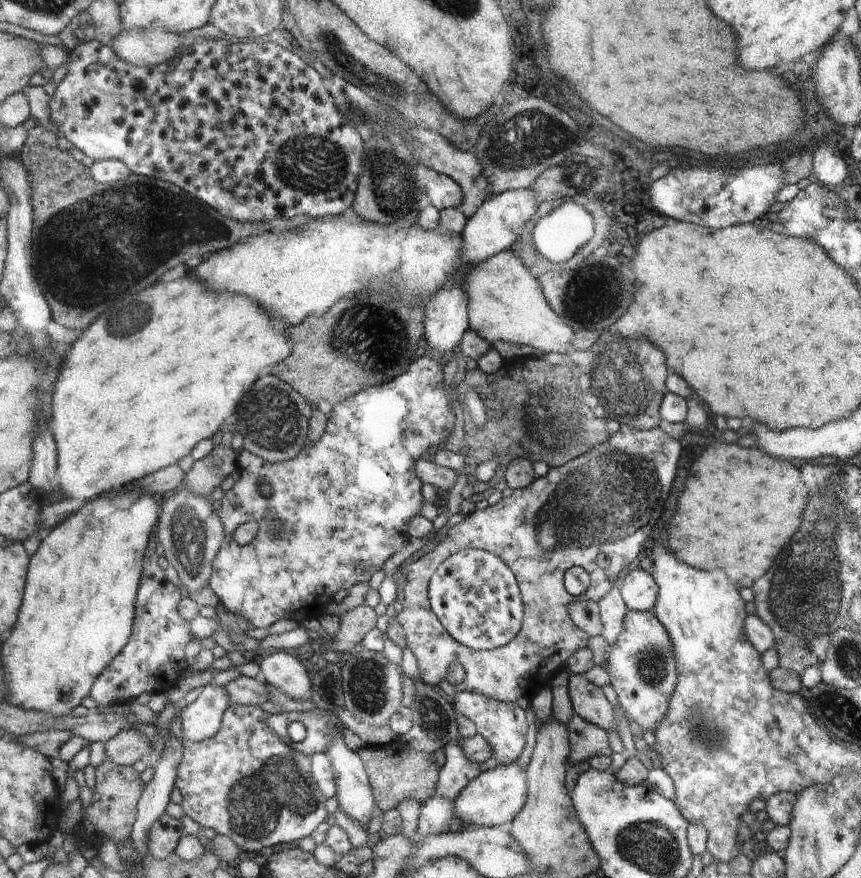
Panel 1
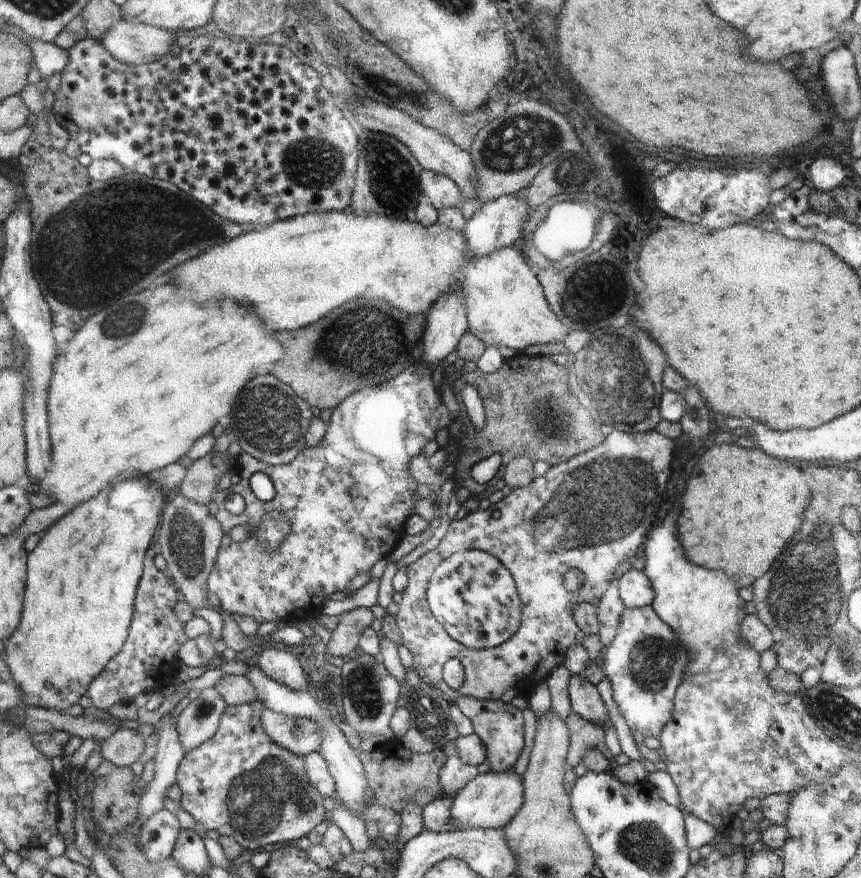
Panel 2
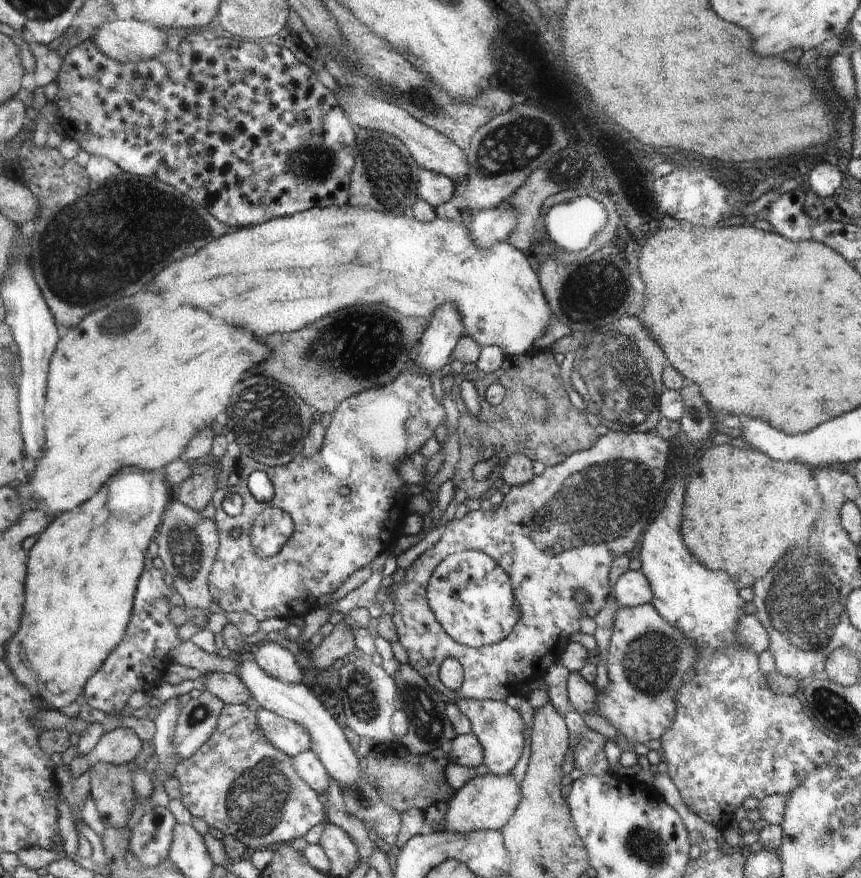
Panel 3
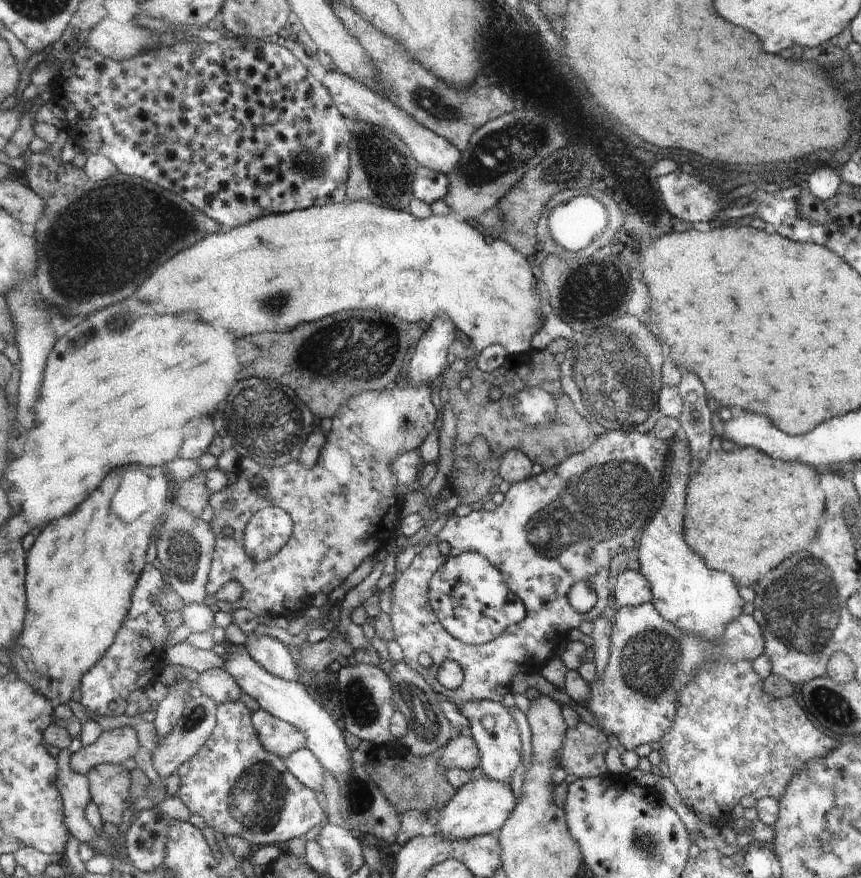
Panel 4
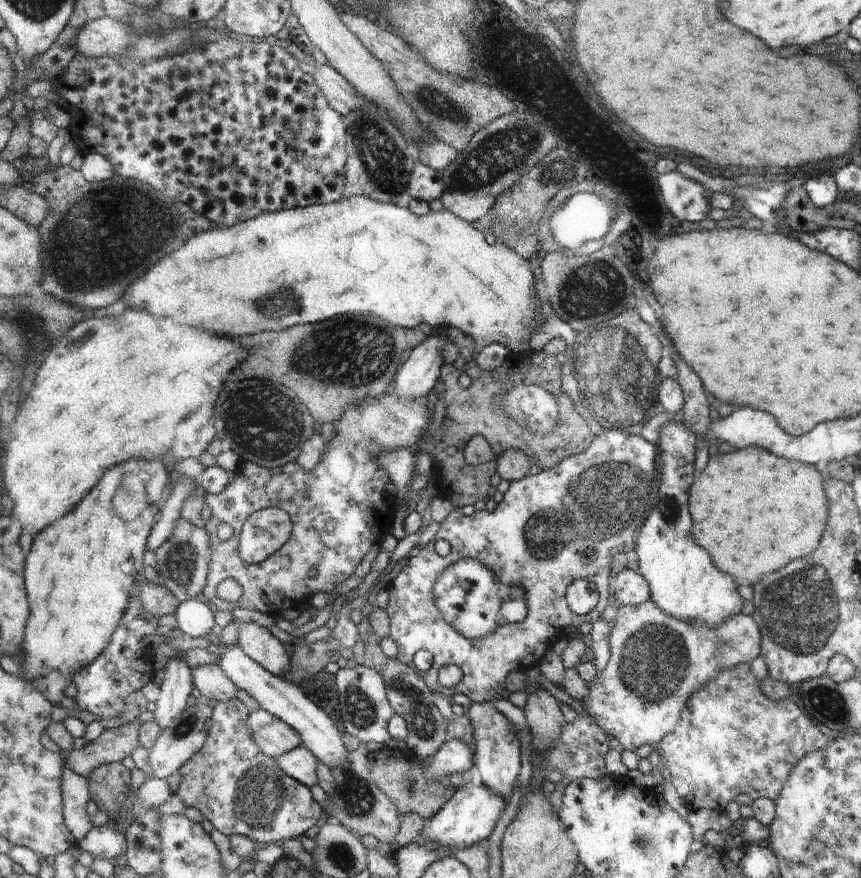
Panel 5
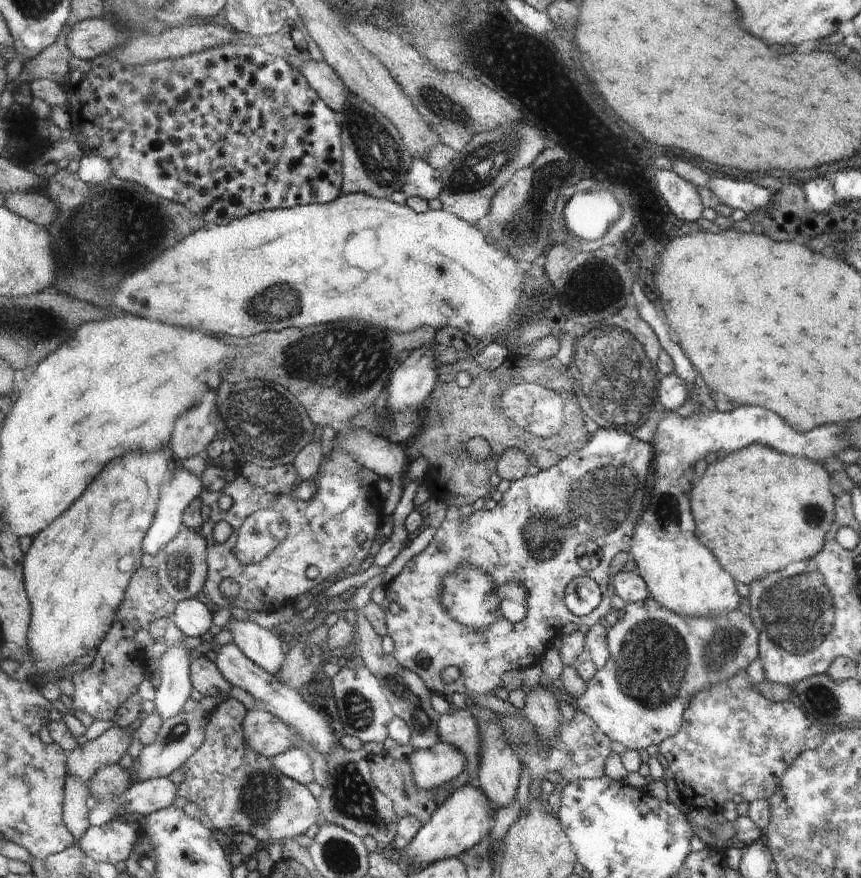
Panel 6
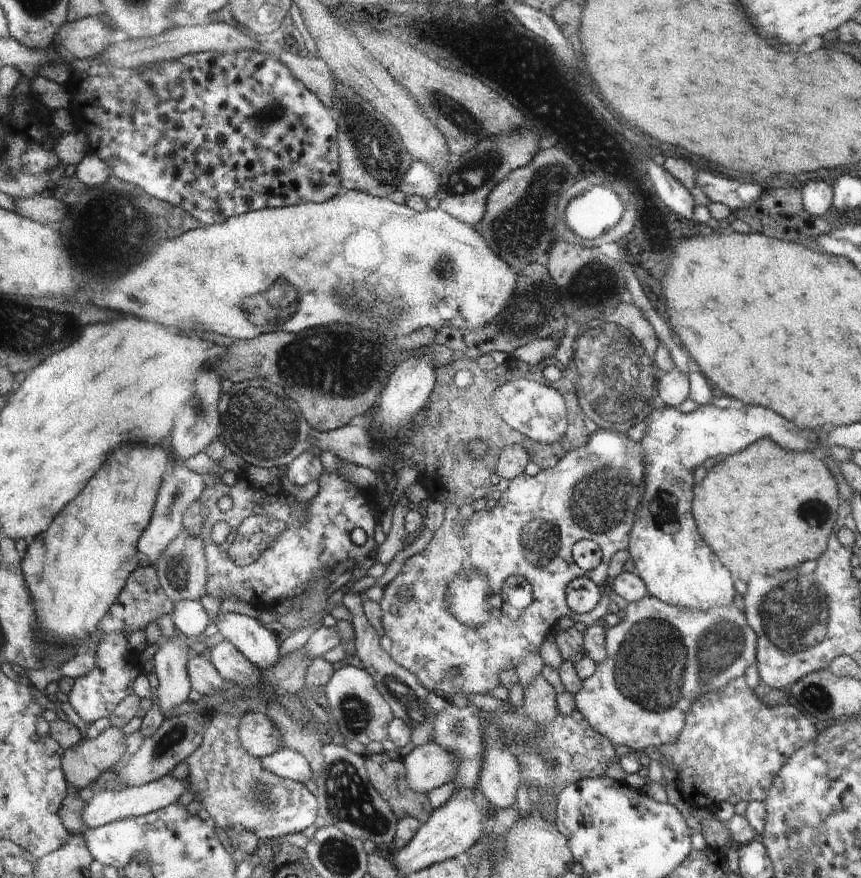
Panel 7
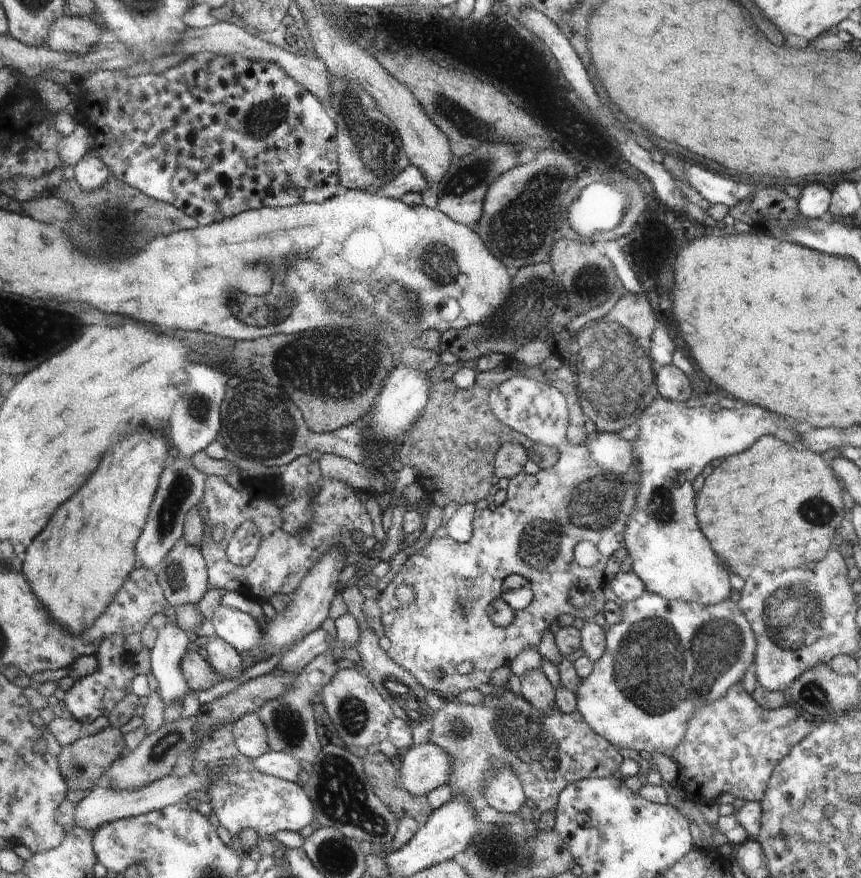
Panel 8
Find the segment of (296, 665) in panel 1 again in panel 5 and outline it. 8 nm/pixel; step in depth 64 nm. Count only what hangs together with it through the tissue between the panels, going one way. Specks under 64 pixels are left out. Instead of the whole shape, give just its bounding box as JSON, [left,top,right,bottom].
[238,623,290,679]

